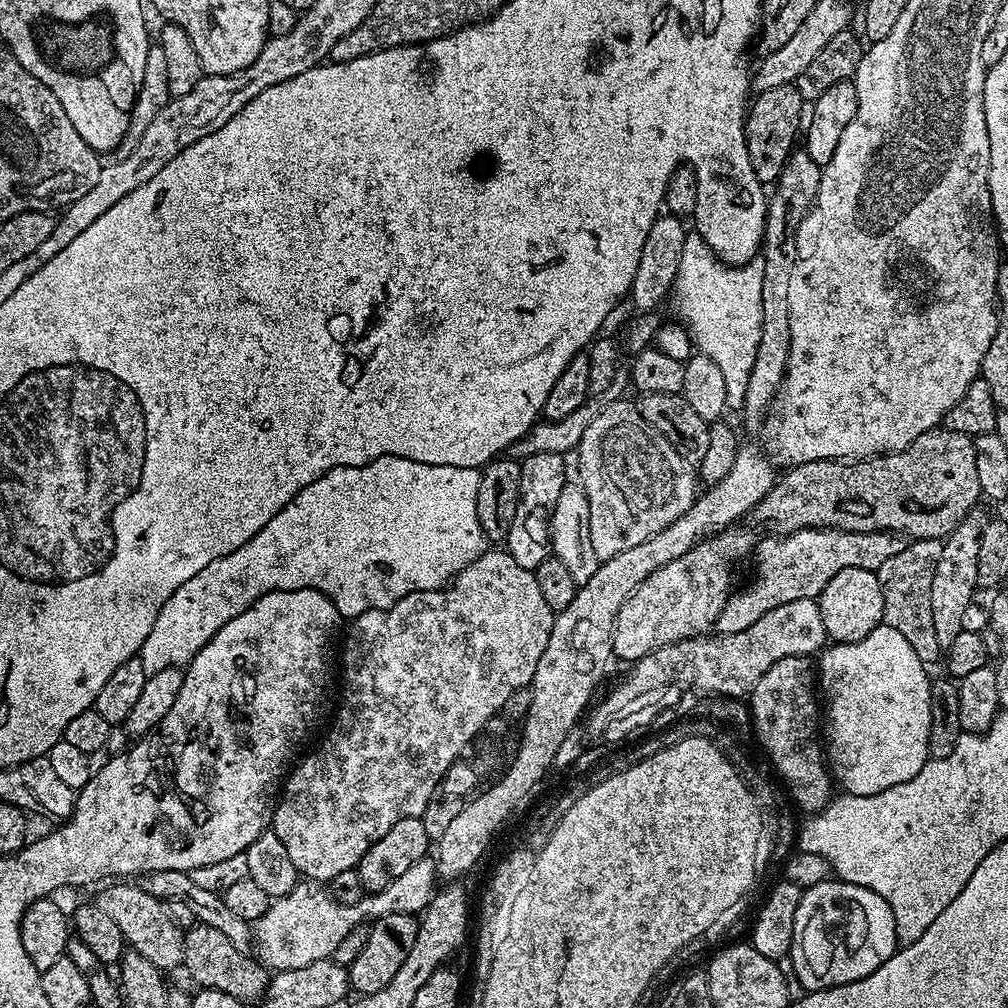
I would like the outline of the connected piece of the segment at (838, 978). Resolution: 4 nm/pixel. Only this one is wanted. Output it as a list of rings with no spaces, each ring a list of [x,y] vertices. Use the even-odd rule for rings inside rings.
[[[829,878],[801,891],[798,911],[794,914],[790,953],[792,972],[801,989],[817,992],[858,982],[874,974],[882,962],[893,956],[897,947],[894,914],[886,898],[874,894],[874,890]]]

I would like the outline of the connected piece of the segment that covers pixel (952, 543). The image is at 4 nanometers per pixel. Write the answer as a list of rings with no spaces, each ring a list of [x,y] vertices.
[[[977,506],[968,512],[962,522],[958,522],[956,529],[942,541],[942,558],[938,558],[938,566],[934,570],[934,582],[930,582],[930,615],[934,617],[934,638],[938,638],[938,646],[941,650],[947,650],[950,642],[958,638],[961,632],[961,617],[963,617],[966,606],[974,602],[972,596],[978,592],[978,538],[982,534],[986,523],[986,515],[983,507]]]

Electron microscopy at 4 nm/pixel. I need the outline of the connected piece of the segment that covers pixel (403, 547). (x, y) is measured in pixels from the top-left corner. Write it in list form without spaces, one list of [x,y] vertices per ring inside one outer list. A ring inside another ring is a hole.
[[[383,456],[362,466],[331,468],[329,472],[322,474],[322,478],[310,482],[310,486],[303,488],[282,510],[278,510],[278,514],[274,514],[274,518],[270,518],[270,522],[266,522],[266,526],[262,526],[262,530],[258,530],[258,534],[254,534],[254,538],[250,538],[242,546],[238,546],[238,550],[210,562],[210,566],[206,566],[206,570],[198,570],[198,574],[194,574],[194,578],[182,582],[182,586],[178,586],[178,590],[174,590],[174,594],[170,594],[170,598],[166,598],[166,606],[162,606],[162,610],[158,610],[158,619],[154,622],[154,630],[150,630],[150,634],[146,634],[146,642],[142,642],[138,659],[149,676],[158,674],[160,670],[167,668],[183,669],[196,657],[198,650],[202,650],[202,646],[206,646],[206,642],[210,642],[210,638],[214,638],[214,634],[218,634],[218,630],[222,630],[222,626],[226,626],[226,622],[230,622],[230,618],[238,618],[238,614],[242,614],[247,608],[251,608],[254,602],[258,602],[271,592],[317,588],[323,596],[330,597],[341,617],[355,618],[370,610],[394,606],[394,602],[406,598],[406,594],[438,590],[451,584],[452,579],[466,566],[470,566],[470,562],[479,558],[490,544],[478,522],[480,473],[481,469],[479,468],[430,466],[401,456]]]

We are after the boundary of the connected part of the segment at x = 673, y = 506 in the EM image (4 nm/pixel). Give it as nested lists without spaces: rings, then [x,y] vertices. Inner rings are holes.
[[[628,398],[601,407],[594,422],[586,426],[574,459],[586,502],[590,502],[590,518],[586,521],[590,543],[601,562],[646,542],[658,530],[666,530],[670,522],[692,508],[698,495],[693,465],[687,464],[682,454],[638,414],[635,403]]]

